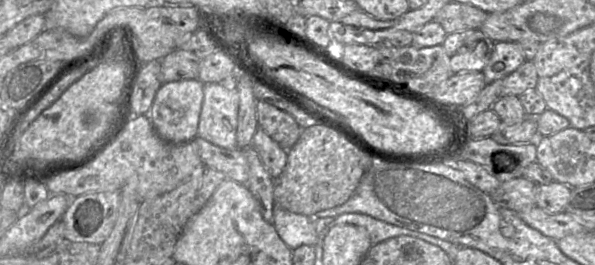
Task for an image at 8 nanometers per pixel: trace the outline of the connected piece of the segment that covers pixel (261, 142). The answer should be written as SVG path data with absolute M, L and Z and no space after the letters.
M257 129L251 147L258 153L263 165L273 178L277 178L283 172L287 164L288 150L282 149L262 129Z

